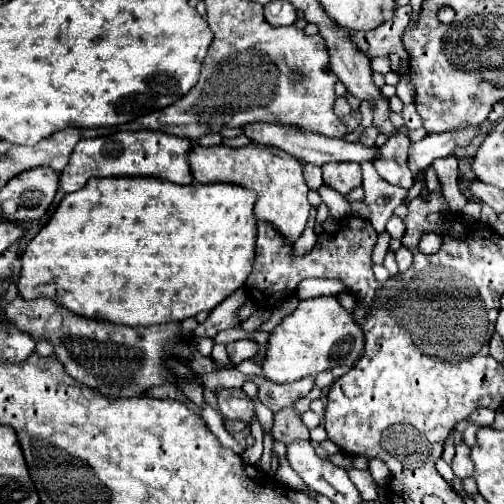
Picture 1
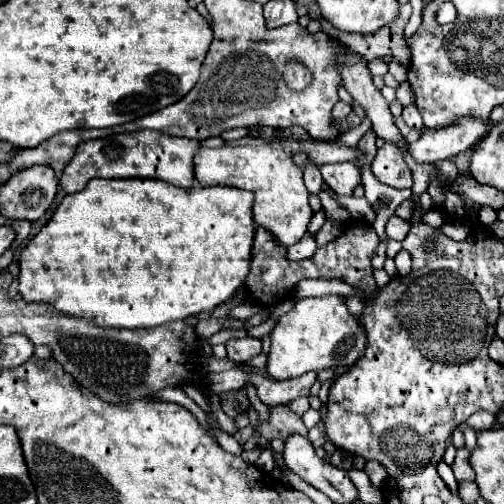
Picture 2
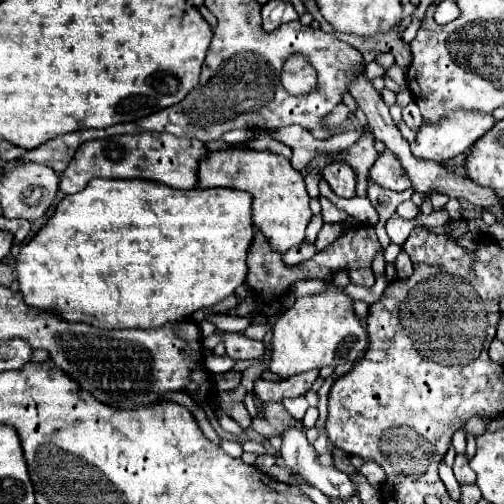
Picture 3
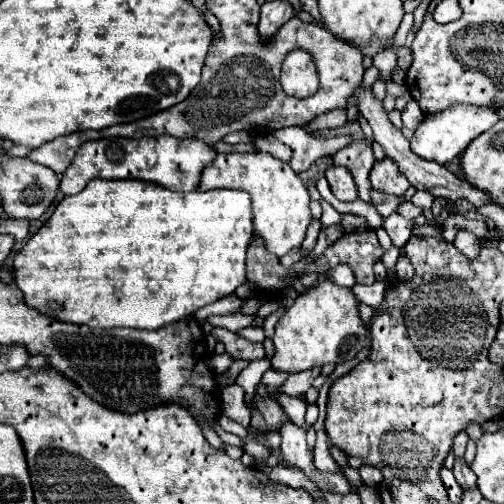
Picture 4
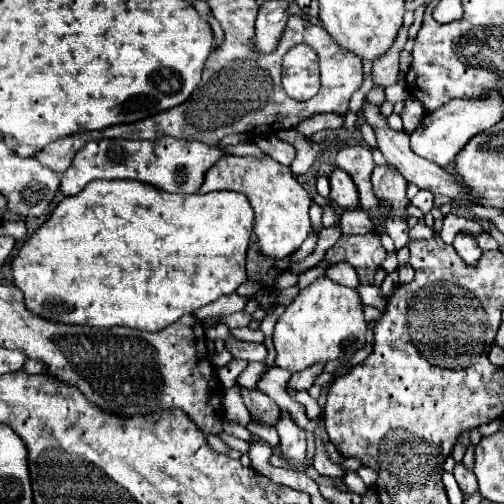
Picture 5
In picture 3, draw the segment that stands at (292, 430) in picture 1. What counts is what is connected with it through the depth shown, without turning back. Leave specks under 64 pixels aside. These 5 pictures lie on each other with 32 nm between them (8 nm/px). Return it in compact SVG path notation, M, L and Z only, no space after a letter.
M272 402L272 404L266 404L262 410L258 410L256 418L252 420L250 424L260 436L264 438L272 438L272 436L280 436L288 426L296 426L302 430L302 424L296 422L286 410L282 404L278 402Z

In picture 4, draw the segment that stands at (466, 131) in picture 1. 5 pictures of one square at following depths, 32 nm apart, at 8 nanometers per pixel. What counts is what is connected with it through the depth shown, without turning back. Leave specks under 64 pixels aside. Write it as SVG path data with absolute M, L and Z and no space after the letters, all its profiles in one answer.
M454 104L452 108L446 108L446 112L436 112L436 116L426 116L424 122L416 128L410 144L412 152L418 154L424 160L432 160L438 164L448 164L454 160L458 154L464 152L464 148L482 132L492 128L500 118L498 118L500 106L492 108L476 108L472 104Z

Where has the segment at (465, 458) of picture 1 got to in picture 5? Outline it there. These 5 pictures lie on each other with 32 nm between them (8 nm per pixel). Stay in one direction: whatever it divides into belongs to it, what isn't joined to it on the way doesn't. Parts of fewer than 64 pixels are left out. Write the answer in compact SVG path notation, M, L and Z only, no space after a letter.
M456 464L454 468L454 478L462 490L464 496L472 496L478 492L478 482L476 482L476 476L472 472L468 472L462 464Z

